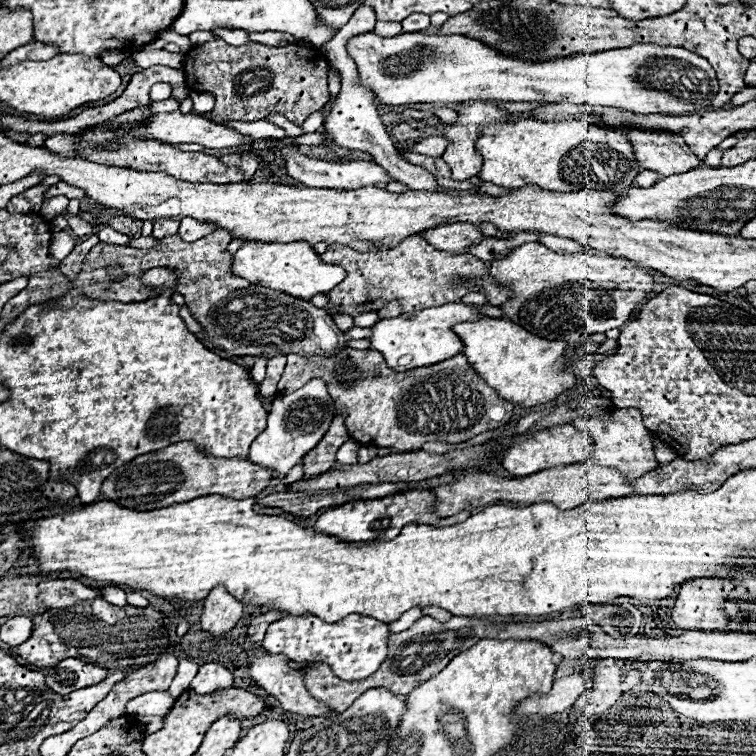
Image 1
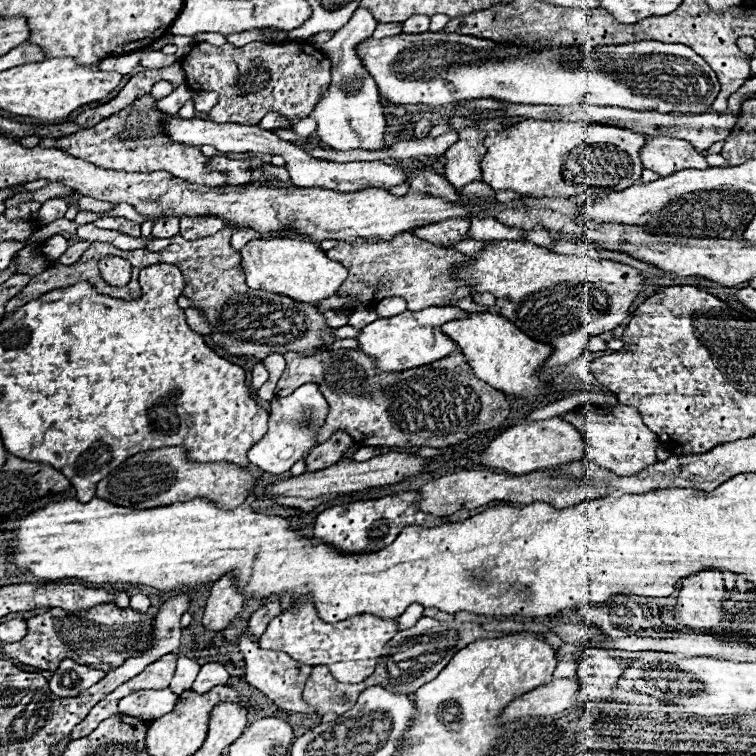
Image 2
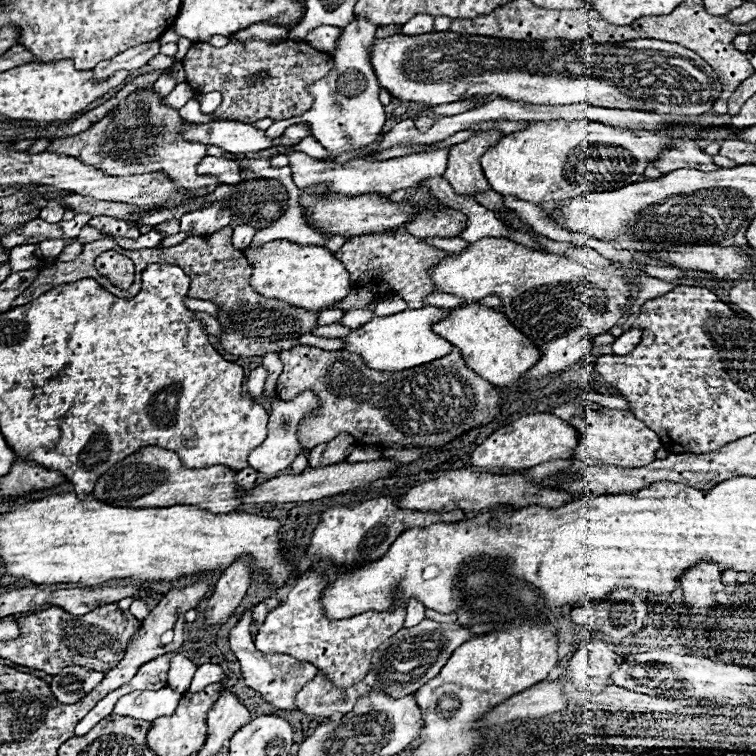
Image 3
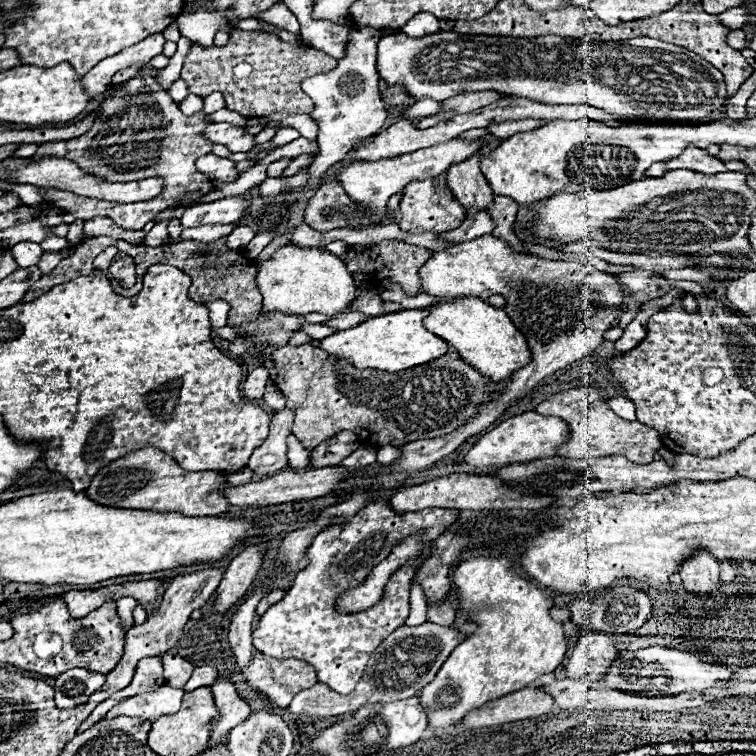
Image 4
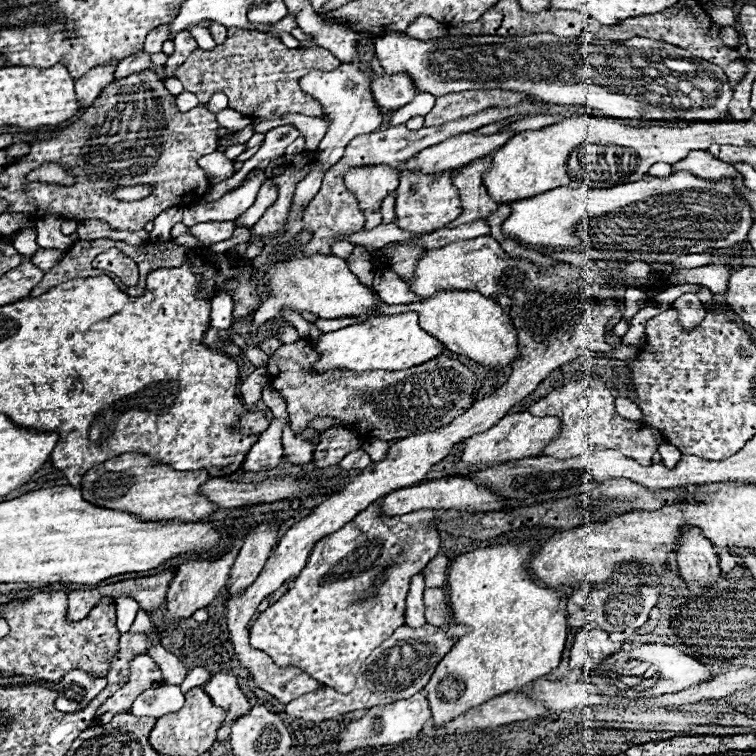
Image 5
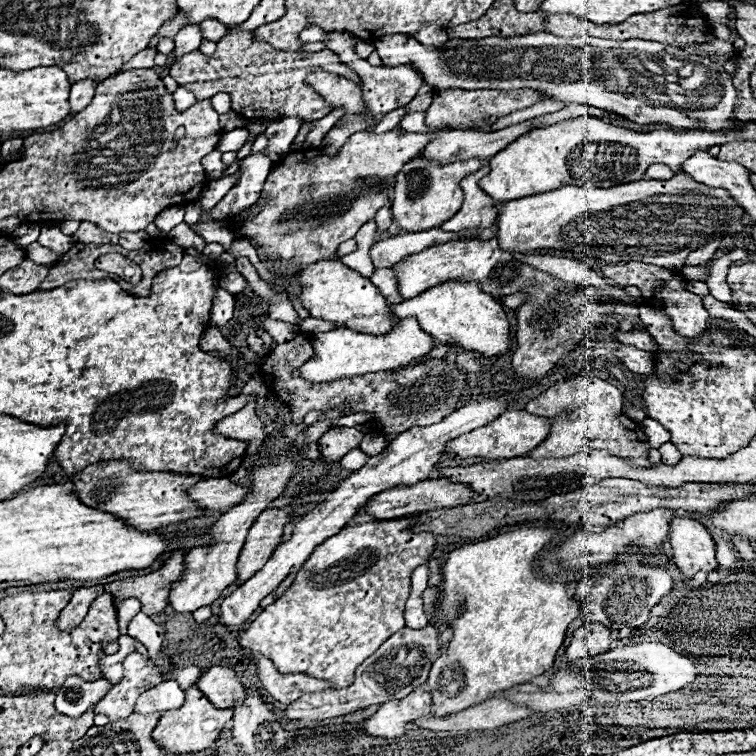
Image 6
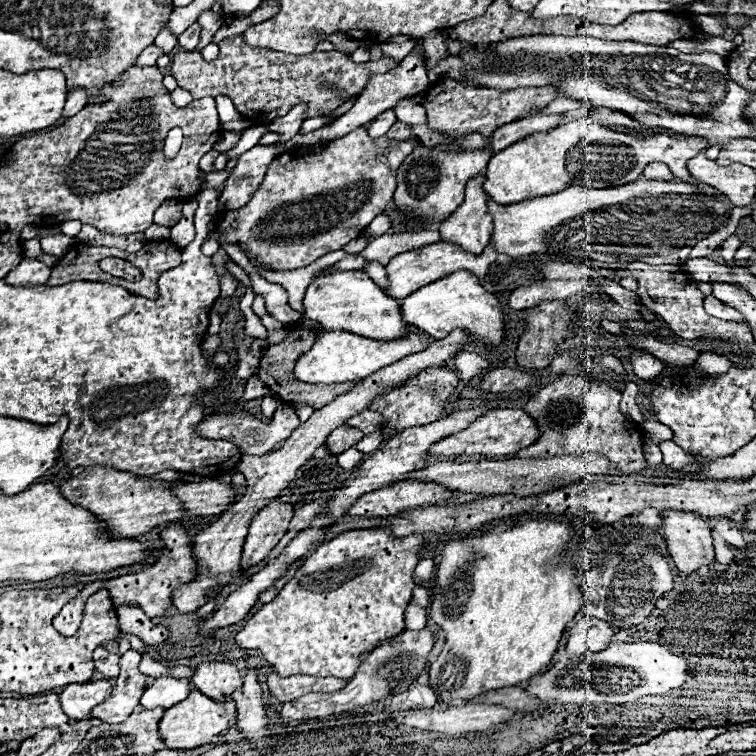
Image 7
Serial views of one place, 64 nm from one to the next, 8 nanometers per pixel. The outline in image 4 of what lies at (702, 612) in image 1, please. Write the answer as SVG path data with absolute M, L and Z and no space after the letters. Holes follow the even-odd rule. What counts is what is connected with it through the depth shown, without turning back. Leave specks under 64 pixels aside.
M698 548L692 556L688 556L678 568L682 584L692 594L710 594L720 586L720 564L718 560L704 548Z

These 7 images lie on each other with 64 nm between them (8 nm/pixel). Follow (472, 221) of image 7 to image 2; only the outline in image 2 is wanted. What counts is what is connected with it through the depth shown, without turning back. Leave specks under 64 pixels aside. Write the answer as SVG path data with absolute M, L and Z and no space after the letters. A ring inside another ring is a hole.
M478 118L478 126L458 130L460 140L446 150L446 174L444 176L452 186L462 188L474 180L482 182L480 162L486 154L486 148L482 142L488 136L488 132L502 130L502 128L504 128L502 120Z

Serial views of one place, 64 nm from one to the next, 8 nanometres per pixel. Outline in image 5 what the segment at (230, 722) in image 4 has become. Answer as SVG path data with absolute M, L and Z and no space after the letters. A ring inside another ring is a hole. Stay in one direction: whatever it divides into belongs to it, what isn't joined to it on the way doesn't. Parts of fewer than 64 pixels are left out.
M212 672L210 680L202 688L212 698L214 706L220 706L228 712L224 720L226 724L232 724L232 720L240 718L250 708L248 698L244 696L244 692L236 682L236 676L228 672Z

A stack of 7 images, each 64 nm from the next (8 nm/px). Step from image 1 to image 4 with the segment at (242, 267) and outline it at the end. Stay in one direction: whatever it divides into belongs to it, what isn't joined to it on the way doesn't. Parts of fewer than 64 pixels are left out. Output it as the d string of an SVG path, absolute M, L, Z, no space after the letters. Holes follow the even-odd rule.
M294 244L278 248L270 260L260 264L256 282L264 296L262 314L284 312L304 316L308 312L318 312L338 316L348 312L358 296L354 278L338 256L322 248L298 248Z

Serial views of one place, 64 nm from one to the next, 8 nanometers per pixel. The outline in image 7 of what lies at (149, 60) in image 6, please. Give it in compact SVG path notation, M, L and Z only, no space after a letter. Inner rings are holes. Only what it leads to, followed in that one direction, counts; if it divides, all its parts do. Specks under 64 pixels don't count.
M152 44L150 48L146 48L146 50L140 54L138 66L156 66L156 60L158 60L160 56L164 56L162 48L158 48L156 44Z

